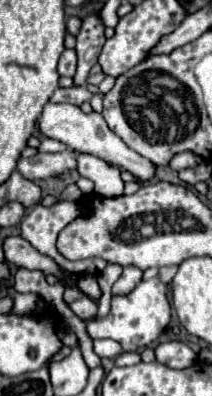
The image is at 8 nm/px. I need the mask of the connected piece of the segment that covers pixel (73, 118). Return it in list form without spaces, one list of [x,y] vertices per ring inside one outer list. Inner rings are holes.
[[[48,102],[40,120],[38,120],[38,126],[40,126],[40,132],[48,138],[54,138],[54,140],[60,140],[62,144],[66,144],[70,150],[78,152],[78,154],[92,154],[92,156],[98,156],[102,160],[106,160],[108,164],[112,166],[118,166],[122,170],[128,170],[136,180],[140,182],[146,182],[146,180],[152,180],[156,176],[156,166],[140,156],[138,152],[134,152],[132,148],[128,148],[106,124],[104,116],[102,114],[96,114],[96,112],[90,112],[90,114],[84,114],[80,108],[76,108],[74,104],[52,104]]]

